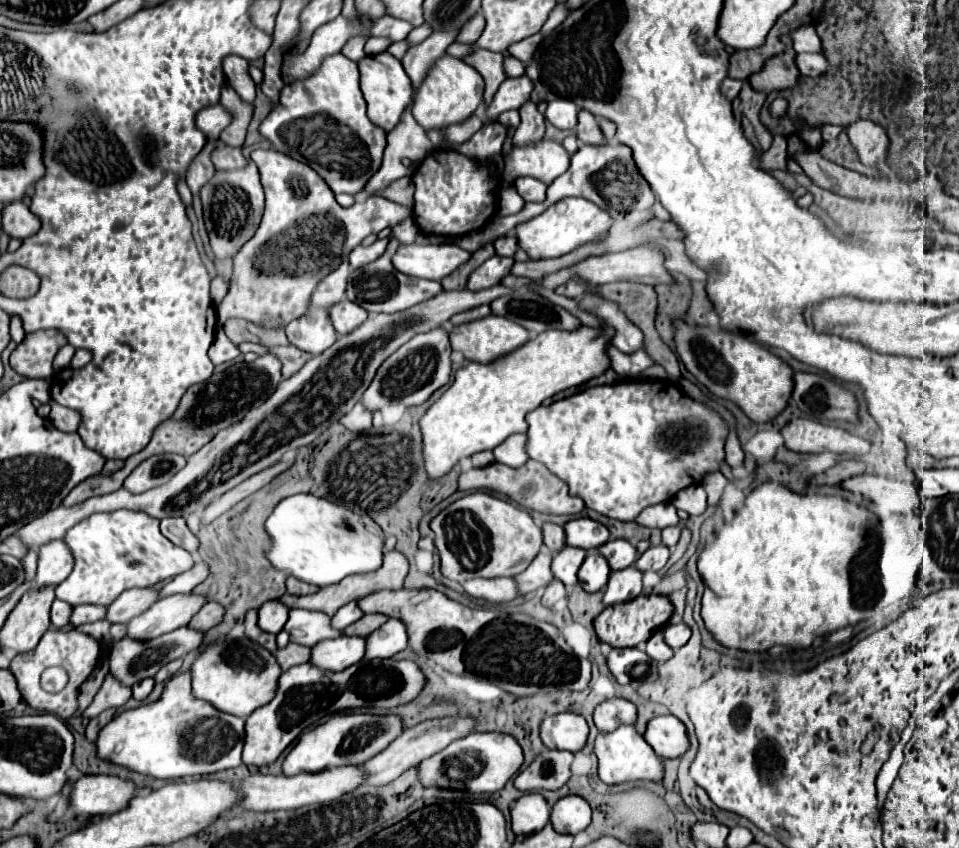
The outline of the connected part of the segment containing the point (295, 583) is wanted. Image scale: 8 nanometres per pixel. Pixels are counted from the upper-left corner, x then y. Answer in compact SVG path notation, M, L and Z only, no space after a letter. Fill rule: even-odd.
M287 578L287 592L289 594L315 594L319 588L317 586L311 586L311 584L305 584L305 582L301 582L301 580L297 580L297 578Z

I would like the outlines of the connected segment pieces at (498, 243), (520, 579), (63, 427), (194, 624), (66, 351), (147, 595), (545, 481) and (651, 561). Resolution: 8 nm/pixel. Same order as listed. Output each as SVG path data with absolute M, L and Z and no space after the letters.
M507 234L507 236L501 236L501 238L495 240L495 250L497 250L499 256L513 258L515 252L517 252L517 248L519 248L519 244L517 244L515 234Z
M543 550L537 554L537 558L531 562L531 566L515 576L517 582L517 590L519 594L529 594L535 592L543 586L549 584L549 580L553 580L553 572L551 572L551 552Z
M51 402L51 414L49 414L49 418L51 418L51 422L53 422L61 432L67 432L67 434L77 432L79 426L81 426L81 420L83 420L79 412L75 412L75 410L71 410L71 408L63 408L63 406L53 404L53 402Z
M207 602L207 604L191 618L191 622L189 622L187 626L193 628L193 630L199 630L199 632L207 632L209 628L213 628L215 624L221 622L223 612L225 612L223 606L219 606L219 604L215 604L215 602Z
M63 346L59 352L57 352L57 356L55 356L55 362L53 362L53 368L55 368L55 372L59 372L59 370L63 370L63 368L67 368L69 366L69 362L71 362L71 358L73 358L73 354L75 354L75 348L73 346Z
M153 588L125 590L107 606L105 620L111 624L125 624L133 616L145 612L145 608L149 608L149 604L153 604L155 600L157 600L157 592Z
M527 460L521 468L509 468L505 464L493 462L479 470L477 468L467 470L459 476L459 490L481 490L481 488L507 494L511 500L515 500L523 508L537 510L543 514L577 514L583 510L581 500L575 496L569 496L567 484L561 478L553 476L541 462L535 462L535 460Z
M663 544L651 546L649 550L645 550L645 552L641 554L641 558L637 560L635 566L637 566L641 572L645 572L645 570L655 570L655 572L659 572L659 570L667 564L669 556L671 556L671 552L669 552L667 546L663 546Z

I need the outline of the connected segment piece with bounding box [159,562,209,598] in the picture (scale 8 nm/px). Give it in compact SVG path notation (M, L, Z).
M197 562L191 570L175 576L173 580L169 580L161 590L159 590L159 598L165 596L173 596L173 594L189 594L197 584L201 584L209 574L209 568L201 562Z

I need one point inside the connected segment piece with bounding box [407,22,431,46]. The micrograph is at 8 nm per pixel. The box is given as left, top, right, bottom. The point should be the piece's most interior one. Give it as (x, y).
(421, 32)

